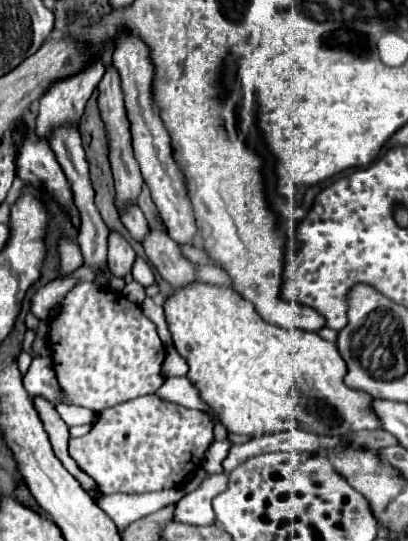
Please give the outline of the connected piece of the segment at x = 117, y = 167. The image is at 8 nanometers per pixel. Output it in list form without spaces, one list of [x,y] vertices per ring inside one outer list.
[[[109,67],[99,83],[99,97],[97,97],[97,105],[103,117],[103,125],[107,131],[107,141],[109,141],[109,161],[111,161],[111,171],[113,171],[113,179],[115,179],[115,191],[117,191],[117,207],[125,205],[127,201],[137,201],[141,185],[143,185],[143,177],[139,171],[139,163],[133,157],[133,149],[131,149],[131,133],[129,133],[129,121],[125,115],[125,107],[123,107],[123,91],[119,85],[119,75],[113,67]]]

